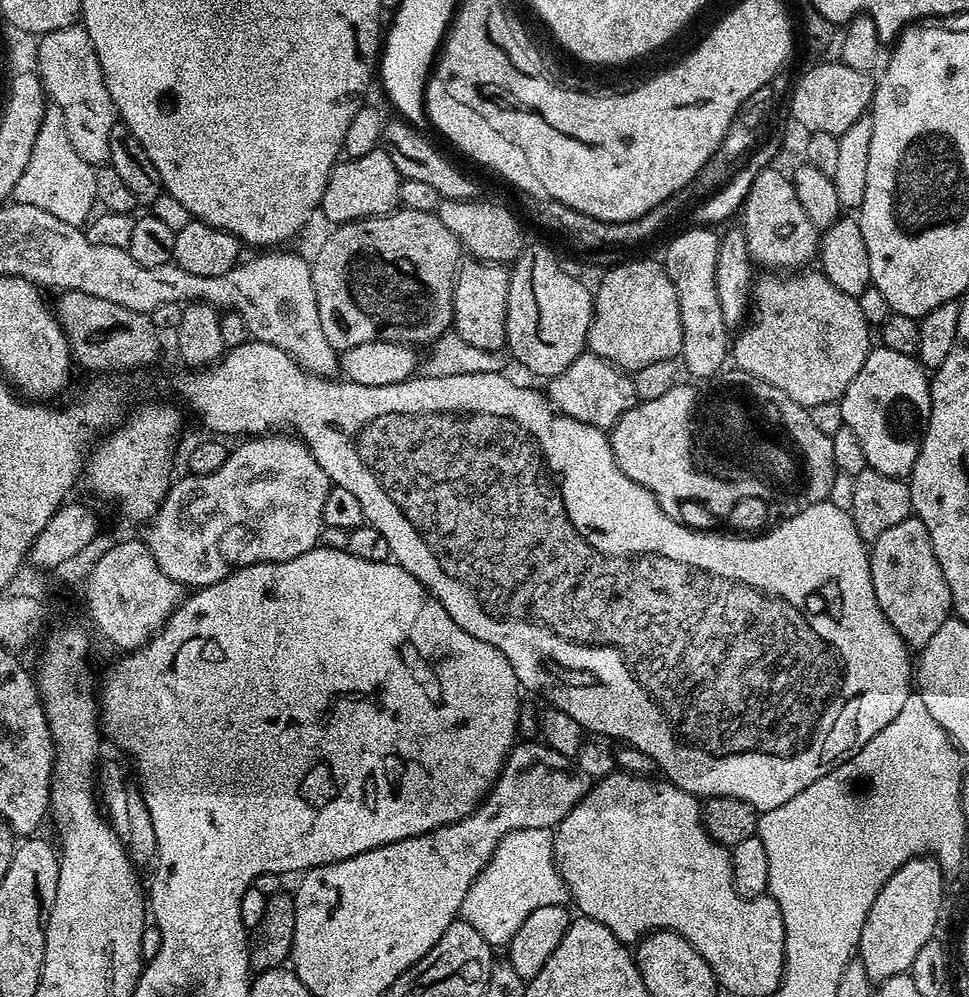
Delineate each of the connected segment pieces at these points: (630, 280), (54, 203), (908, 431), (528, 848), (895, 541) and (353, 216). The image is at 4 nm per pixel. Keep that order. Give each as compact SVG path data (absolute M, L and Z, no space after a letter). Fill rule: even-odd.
M632 260L605 274L600 289L594 292L592 329L588 332L587 347L591 355L600 356L629 373L642 370L642 366L650 366L652 362L676 360L683 353L678 294L663 263Z
M49 103L44 110L30 162L26 162L26 170L22 170L11 199L17 204L38 206L38 210L46 210L46 214L54 214L54 218L77 226L87 225L94 212L92 207L97 207L96 168L82 162L78 150L74 150L70 134L66 134L66 118L62 118L62 110L54 103Z
M883 346L873 347L838 403L844 427L858 434L868 467L887 476L907 477L920 453L932 409L930 376L924 365L915 356L898 354Z
M523 828L508 832L500 839L490 862L486 862L470 890L466 890L466 898L460 907L460 916L470 926L474 926L474 930L478 930L478 934L482 934L482 938L486 938L488 944L506 946L512 941L512 935L516 933L518 926L522 926L522 922L526 922L526 918L530 918L534 910L555 904L567 905L569 900L568 887L564 885L564 880L556 867L553 833L548 828Z
M911 515L907 520L898 522L898 526L890 526L878 538L871 541L868 553L868 565L870 566L870 578L874 582L874 598L878 598L878 606L882 614L894 626L894 630L904 639L909 649L919 650L938 634L938 626L950 619L952 612L952 595L946 586L946 578L942 574L942 566L938 566L938 558L934 554L934 546L926 526L916 515Z
M383 147L362 154L357 160L341 159L332 169L320 199L319 211L324 212L332 226L351 224L353 220L370 220L374 216L386 216L397 211L400 204L401 175L390 162L390 154Z

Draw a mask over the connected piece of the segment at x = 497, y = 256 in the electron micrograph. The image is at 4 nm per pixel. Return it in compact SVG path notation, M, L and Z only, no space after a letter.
M441 199L438 209L440 221L458 237L461 249L469 257L490 264L511 265L524 253L524 228L510 209L503 208L500 204L482 204L479 200Z

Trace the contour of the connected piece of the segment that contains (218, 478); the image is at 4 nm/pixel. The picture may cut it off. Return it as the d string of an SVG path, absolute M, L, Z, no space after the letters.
M261 434L237 444L240 445L237 448L233 447L229 451L226 462L222 464L222 470L205 476L188 474L185 475L185 480L180 480L177 484L175 481L172 484L164 496L164 501L160 503L160 511L156 513L151 521L150 527L152 529L149 530L148 536L146 535L148 549L154 554L154 562L158 562L162 574L174 578L174 582L178 582L180 585L187 586L192 590L204 588L207 584L218 582L222 578L229 576L231 572L236 571L236 569L245 568L251 564L277 564L283 560L293 560L317 547L322 540L322 529L324 528L322 506L326 506L326 494L330 487L330 481L328 475L322 470L322 466L318 466L314 454L304 444L303 440L292 434Z

